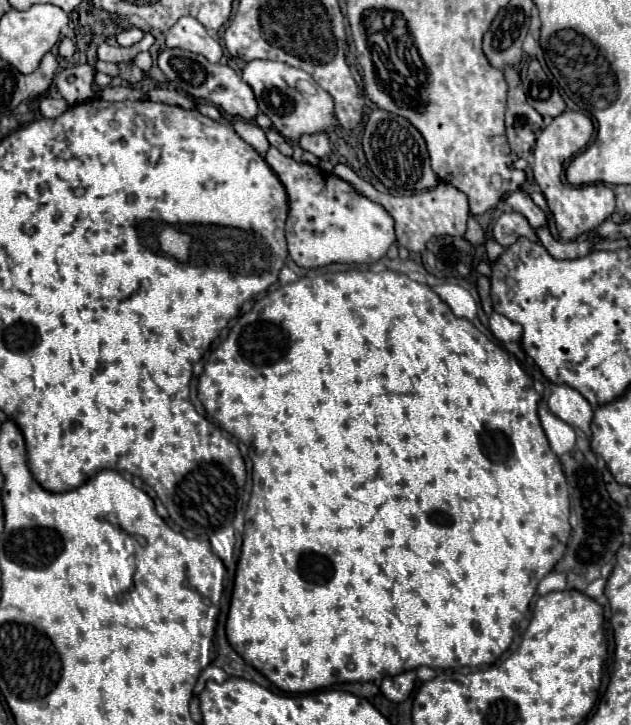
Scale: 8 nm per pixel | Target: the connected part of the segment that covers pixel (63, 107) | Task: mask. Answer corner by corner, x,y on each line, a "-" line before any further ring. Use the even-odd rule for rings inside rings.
49,96
40,100
39,109
44,118
55,119
65,112
68,108
64,99
53,99

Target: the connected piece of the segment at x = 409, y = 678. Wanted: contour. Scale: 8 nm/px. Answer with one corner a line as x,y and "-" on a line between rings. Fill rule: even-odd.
407,671
407,673
401,673
397,677
385,677
381,683
381,691
389,701
401,703
411,695
415,681
417,681
415,671

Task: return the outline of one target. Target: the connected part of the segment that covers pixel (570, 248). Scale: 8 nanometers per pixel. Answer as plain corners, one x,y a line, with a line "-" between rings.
539,227
537,237
539,237
541,245
549,251
549,255
555,257
555,259
577,259
577,257
585,257
591,251
591,243
589,241
561,243
559,239
555,239
551,235
551,231
547,227

